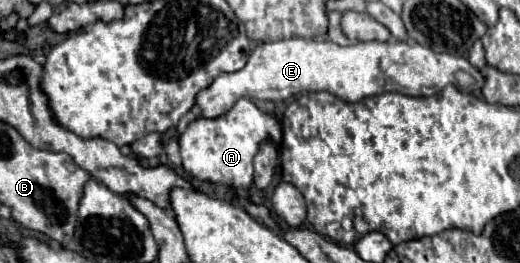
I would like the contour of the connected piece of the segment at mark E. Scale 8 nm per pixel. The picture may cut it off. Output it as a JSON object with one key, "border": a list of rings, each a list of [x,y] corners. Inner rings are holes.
{"border":[[[290,37],[272,43],[260,43],[244,69],[236,73],[222,73],[214,83],[196,95],[198,119],[222,117],[240,97],[246,99],[266,99],[266,101],[286,101],[288,97],[304,91],[330,91],[342,101],[356,103],[366,97],[374,97],[386,91],[398,91],[412,97],[426,97],[440,93],[446,85],[456,83],[454,73],[466,71],[476,77],[476,69],[464,59],[448,53],[434,53],[414,41],[402,43],[354,43],[340,47],[332,41],[314,41],[304,37]],[[470,67],[470,71],[468,71]]]}

